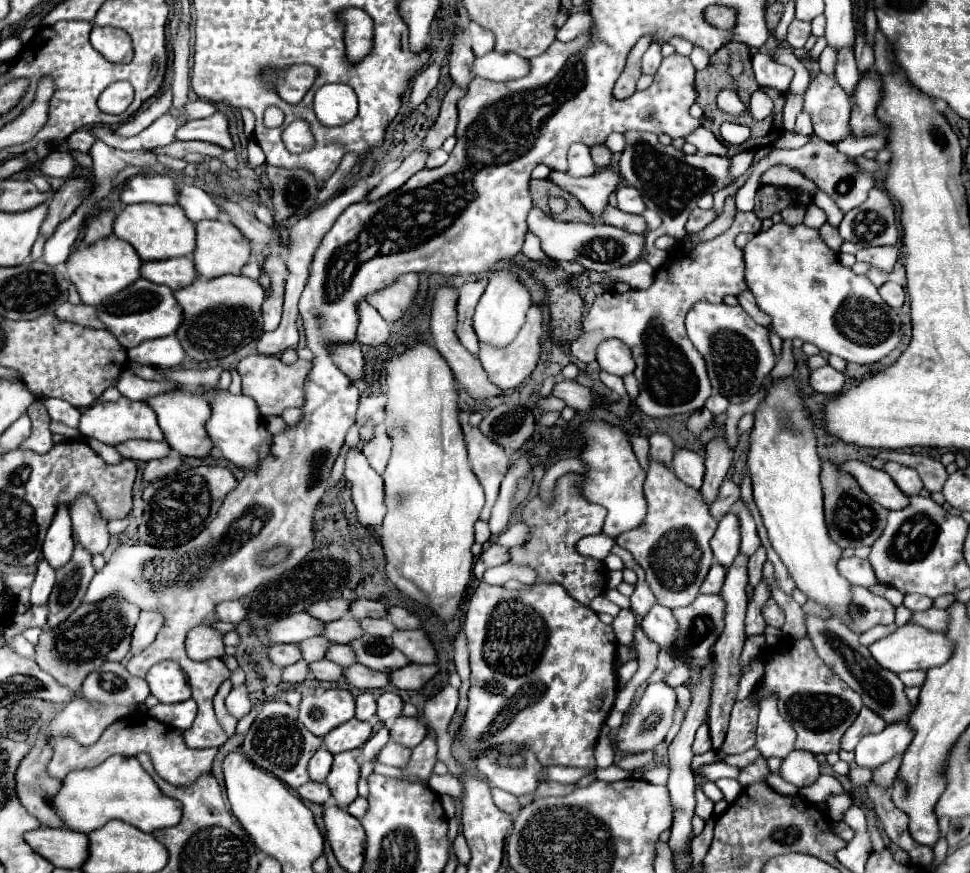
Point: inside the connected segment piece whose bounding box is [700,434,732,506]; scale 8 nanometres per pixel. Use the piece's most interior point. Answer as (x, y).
(718, 457)

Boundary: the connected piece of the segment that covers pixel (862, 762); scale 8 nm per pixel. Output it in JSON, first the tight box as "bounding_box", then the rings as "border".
{"bounding_box":[856,720,912,770],"border":[[[904,720],[904,724],[890,724],[890,726],[884,728],[884,732],[864,736],[864,738],[858,742],[858,746],[856,746],[856,764],[862,766],[862,768],[868,768],[868,770],[876,770],[876,768],[880,768],[882,764],[886,764],[888,760],[892,760],[894,756],[904,754],[910,742],[912,742],[912,732],[908,730],[906,720]]]}

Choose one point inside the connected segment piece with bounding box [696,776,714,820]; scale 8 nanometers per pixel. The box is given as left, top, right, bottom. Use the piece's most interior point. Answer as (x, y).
(704, 806)

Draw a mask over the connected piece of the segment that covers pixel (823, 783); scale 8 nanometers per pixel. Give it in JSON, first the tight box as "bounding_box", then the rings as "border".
{"bounding_box":[798,776,850,804],"border":[[[820,776],[812,786],[798,790],[798,796],[814,804],[824,804],[830,796],[836,796],[836,794],[850,794],[850,792],[846,792],[834,776]]]}

